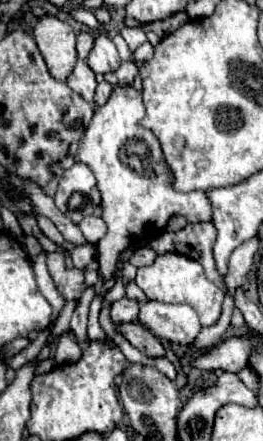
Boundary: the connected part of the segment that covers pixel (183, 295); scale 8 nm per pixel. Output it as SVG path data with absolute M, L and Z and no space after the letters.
M179 253L159 255L153 265L139 267L135 281L149 299L163 301L163 303L187 303L187 305L191 305L197 311L203 327L215 325L219 315L221 315L221 305L223 305L223 297L225 297L223 291L205 277L203 267L197 261L191 261L189 257L183 257Z

